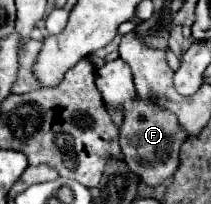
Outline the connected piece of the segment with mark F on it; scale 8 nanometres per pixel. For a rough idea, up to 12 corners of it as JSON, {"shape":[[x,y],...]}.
{"shape":[[131,102],[119,132],[147,186],[175,174],[185,134],[153,102]]}

